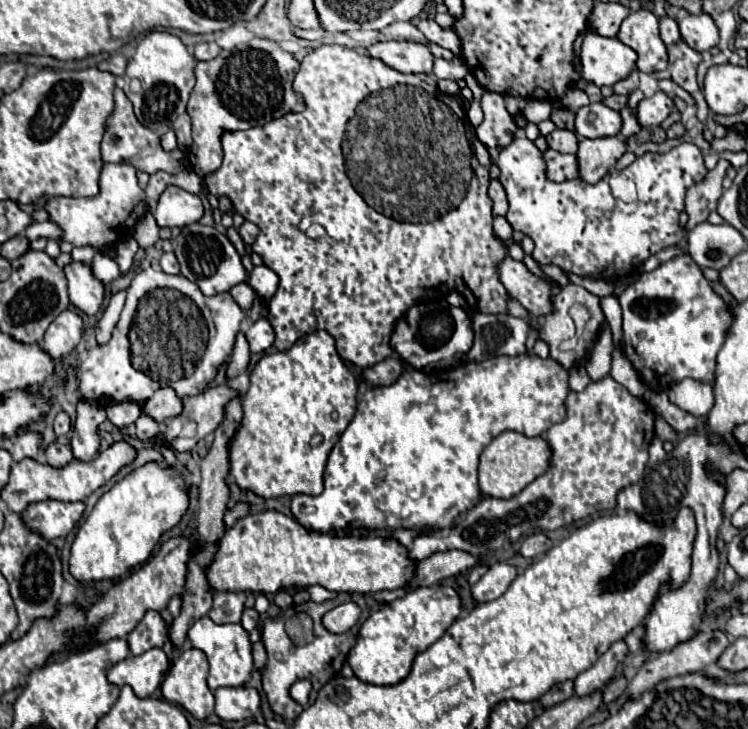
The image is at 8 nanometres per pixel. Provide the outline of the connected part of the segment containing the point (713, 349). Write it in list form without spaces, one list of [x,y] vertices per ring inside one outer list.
[[[688,254],[672,258],[652,272],[644,272],[634,284],[630,284],[624,290],[624,294],[618,300],[624,318],[624,354],[652,390],[668,388],[670,384],[680,382],[682,378],[696,378],[700,382],[714,380],[716,354],[720,352],[726,332],[732,324],[732,312],[728,304],[712,290],[710,282],[704,278],[702,270],[696,266],[696,262],[692,262]]]

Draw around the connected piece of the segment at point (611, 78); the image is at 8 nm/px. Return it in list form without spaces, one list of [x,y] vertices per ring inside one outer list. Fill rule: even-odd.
[[[586,34],[582,40],[582,78],[596,86],[614,86],[636,66],[636,52],[618,38]]]

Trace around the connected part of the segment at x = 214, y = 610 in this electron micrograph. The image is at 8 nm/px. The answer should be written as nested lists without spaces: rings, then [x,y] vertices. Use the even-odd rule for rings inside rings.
[[[215,592],[209,617],[216,624],[240,622],[244,612],[244,602],[246,602],[244,592]]]

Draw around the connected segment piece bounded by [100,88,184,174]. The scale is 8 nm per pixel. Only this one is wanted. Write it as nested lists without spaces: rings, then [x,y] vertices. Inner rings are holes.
[[[114,88],[114,110],[106,120],[106,130],[100,142],[100,158],[102,162],[124,162],[132,164],[138,170],[144,170],[148,174],[154,174],[158,170],[164,170],[168,174],[178,174],[184,170],[184,154],[180,150],[164,152],[160,146],[160,136],[146,126],[140,126],[136,122],[136,116],[132,112],[132,104],[128,102],[122,88]]]

